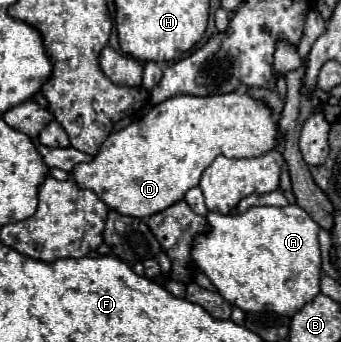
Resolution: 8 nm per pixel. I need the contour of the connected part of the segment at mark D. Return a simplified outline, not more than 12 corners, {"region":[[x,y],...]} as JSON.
{"region":[[176,95],[72,169],[150,217],[280,141],[250,95]]}

